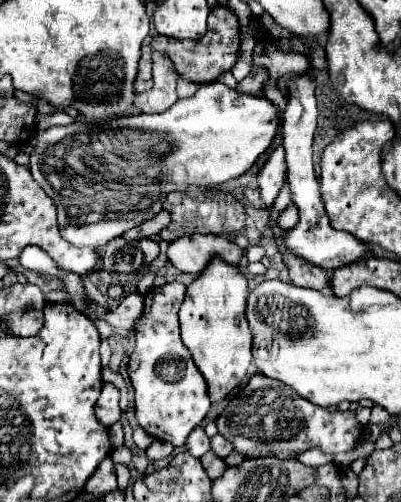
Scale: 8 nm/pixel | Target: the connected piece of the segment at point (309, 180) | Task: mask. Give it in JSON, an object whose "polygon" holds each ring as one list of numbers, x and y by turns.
{"polygon":[[300,76,288,82,288,106,284,110,284,150,286,150,286,164,288,164,288,184,292,202,298,208,298,224,284,232,282,242,288,250,292,250,298,258,312,266,320,266,324,270,338,270,340,266,348,266,372,256,372,250,360,242,356,236,348,232,332,230,324,204,320,200,320,186,312,166,312,136,316,130,316,98,314,98,314,82,310,76]]}

